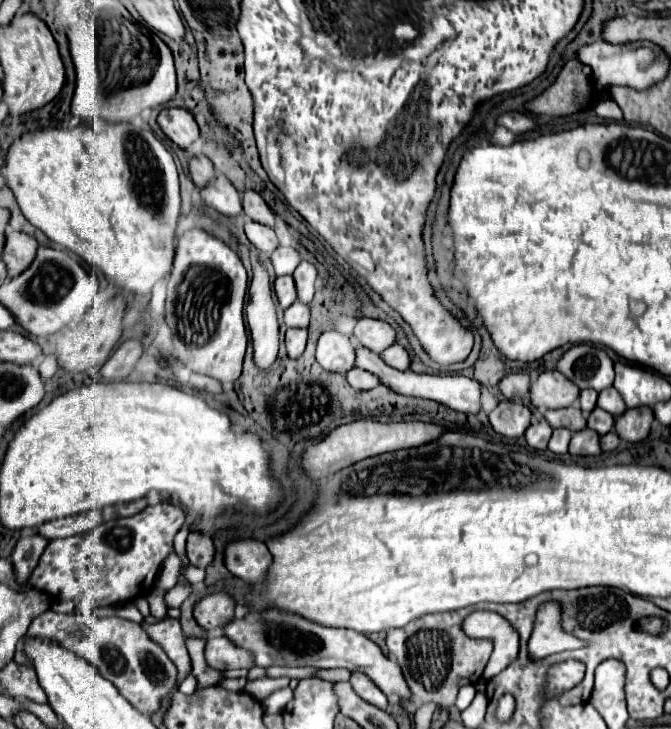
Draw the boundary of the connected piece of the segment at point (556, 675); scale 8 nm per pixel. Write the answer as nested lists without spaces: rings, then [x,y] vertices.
[[[569,660],[553,665],[549,672],[549,692],[557,694],[573,688],[584,677],[585,666],[579,661]]]

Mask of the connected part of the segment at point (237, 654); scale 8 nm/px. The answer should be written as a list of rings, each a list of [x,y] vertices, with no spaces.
[[[215,636],[207,640],[205,648],[207,664],[217,670],[231,670],[231,668],[253,668],[255,660],[251,652],[243,650],[241,646],[233,644],[227,636]]]

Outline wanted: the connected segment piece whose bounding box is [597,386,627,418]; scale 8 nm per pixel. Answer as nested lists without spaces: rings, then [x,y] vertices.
[[[611,386],[611,388],[605,388],[603,392],[599,392],[599,400],[597,400],[597,406],[611,412],[615,418],[623,414],[623,410],[627,410],[621,394]]]

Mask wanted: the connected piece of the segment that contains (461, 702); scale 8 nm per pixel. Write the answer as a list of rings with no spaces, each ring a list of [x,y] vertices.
[[[463,686],[463,688],[459,690],[459,696],[457,696],[455,706],[457,706],[459,710],[465,710],[465,708],[473,702],[473,698],[475,698],[475,686]]]

